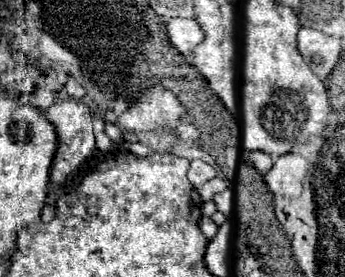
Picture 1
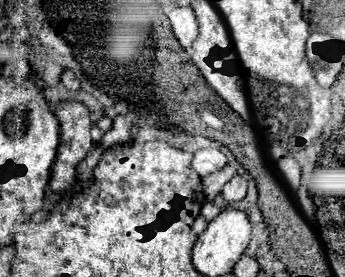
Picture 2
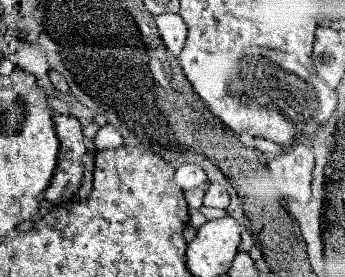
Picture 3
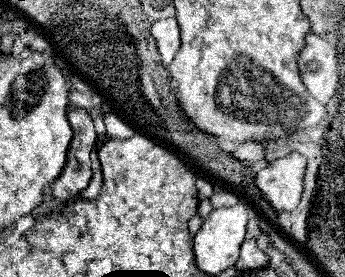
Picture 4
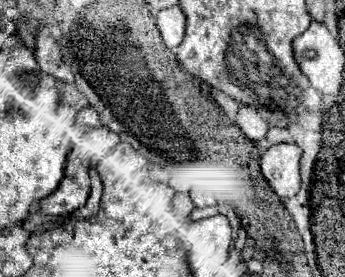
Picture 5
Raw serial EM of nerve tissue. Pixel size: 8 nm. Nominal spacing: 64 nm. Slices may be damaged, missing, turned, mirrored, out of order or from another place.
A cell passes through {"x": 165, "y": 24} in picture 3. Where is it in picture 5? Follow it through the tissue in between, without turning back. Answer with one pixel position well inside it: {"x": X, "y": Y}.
{"x": 171, "y": 22}

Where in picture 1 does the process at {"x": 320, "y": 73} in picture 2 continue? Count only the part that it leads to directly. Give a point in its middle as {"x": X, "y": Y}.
{"x": 321, "y": 51}

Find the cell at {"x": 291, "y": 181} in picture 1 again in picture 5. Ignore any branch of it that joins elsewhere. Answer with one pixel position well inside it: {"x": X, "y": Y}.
{"x": 281, "y": 166}

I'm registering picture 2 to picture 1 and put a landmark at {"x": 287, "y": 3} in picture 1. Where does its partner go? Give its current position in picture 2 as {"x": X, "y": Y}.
{"x": 298, "y": 8}

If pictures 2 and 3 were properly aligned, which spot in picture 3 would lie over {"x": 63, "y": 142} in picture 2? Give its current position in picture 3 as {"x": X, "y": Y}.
{"x": 57, "y": 145}

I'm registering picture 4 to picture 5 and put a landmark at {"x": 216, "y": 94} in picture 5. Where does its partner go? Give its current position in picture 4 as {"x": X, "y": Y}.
{"x": 205, "y": 114}

